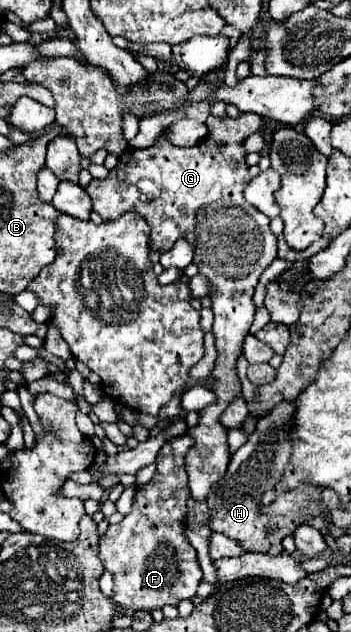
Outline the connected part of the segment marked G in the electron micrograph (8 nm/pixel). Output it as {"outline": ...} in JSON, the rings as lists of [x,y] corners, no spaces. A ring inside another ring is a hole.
{"outline":[[[240,114],[240,118],[236,118],[236,120],[232,120],[232,118],[218,120],[218,118],[210,116],[210,118],[208,118],[208,136],[191,148],[174,146],[174,144],[166,138],[168,128],[162,128],[162,134],[156,138],[156,142],[154,142],[150,148],[131,148],[128,146],[127,150],[120,156],[116,168],[110,170],[110,174],[108,174],[104,180],[96,180],[96,178],[94,178],[94,180],[88,184],[88,188],[86,188],[88,196],[92,198],[94,212],[100,214],[104,220],[116,220],[116,218],[120,218],[120,214],[124,214],[124,212],[136,212],[136,214],[140,214],[140,216],[150,224],[150,250],[162,254],[162,252],[170,250],[170,248],[174,246],[174,242],[180,240],[180,238],[192,242],[192,246],[194,246],[194,264],[198,266],[200,274],[204,274],[206,278],[210,278],[212,286],[216,288],[216,294],[212,296],[212,312],[214,312],[212,334],[214,334],[214,338],[216,338],[218,358],[216,358],[214,370],[212,370],[210,376],[206,378],[206,384],[210,384],[210,390],[216,394],[216,400],[198,412],[198,416],[200,416],[198,424],[196,424],[194,428],[188,428],[188,432],[186,432],[188,436],[192,436],[192,438],[196,440],[196,442],[194,442],[194,448],[188,452],[188,458],[186,458],[186,470],[188,470],[188,478],[190,478],[188,486],[190,486],[190,492],[192,492],[192,498],[194,498],[194,500],[206,500],[206,496],[208,496],[212,484],[218,482],[218,480],[226,474],[226,466],[228,466],[228,460],[230,460],[230,452],[228,452],[228,442],[226,442],[226,428],[220,424],[220,414],[226,410],[226,406],[228,406],[232,400],[236,400],[238,396],[242,396],[242,386],[240,386],[240,378],[238,378],[238,372],[236,372],[236,360],[238,360],[240,354],[242,354],[242,342],[244,342],[244,338],[248,336],[248,330],[250,330],[252,320],[254,320],[254,312],[256,312],[256,306],[254,306],[254,302],[252,302],[254,288],[256,288],[256,284],[258,284],[262,272],[264,272],[264,270],[270,266],[270,262],[276,258],[276,236],[274,236],[274,234],[270,232],[270,228],[268,228],[268,222],[270,222],[270,220],[268,220],[260,210],[256,210],[252,204],[248,204],[248,202],[244,200],[244,186],[246,186],[246,184],[250,182],[250,178],[252,178],[250,172],[248,172],[248,164],[246,164],[244,140],[246,140],[252,132],[256,132],[260,126],[262,126],[262,116],[260,116],[260,114]]]}

